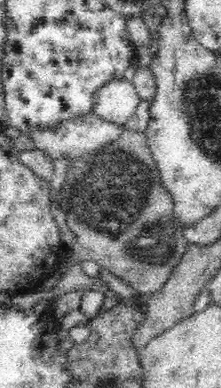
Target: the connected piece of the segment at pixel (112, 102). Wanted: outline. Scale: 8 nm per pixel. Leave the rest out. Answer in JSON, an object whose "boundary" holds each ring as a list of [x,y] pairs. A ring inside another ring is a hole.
{"boundary":[[[125,78],[111,79],[95,91],[91,101],[91,113],[118,126],[131,119],[139,103],[140,95],[132,81]]]}

